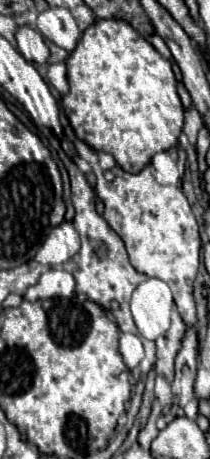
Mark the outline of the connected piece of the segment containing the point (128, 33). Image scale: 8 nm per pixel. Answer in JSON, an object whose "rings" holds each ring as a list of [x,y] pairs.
{"rings":[[[111,18],[91,24],[83,32],[79,44],[75,46],[65,64],[69,92],[63,96],[61,104],[79,140],[87,142],[97,152],[111,154],[125,172],[133,174],[147,166],[153,154],[177,146],[183,128],[183,106],[177,96],[173,66],[153,48],[153,44],[145,36],[137,34],[137,30],[133,30],[127,20]]]}

